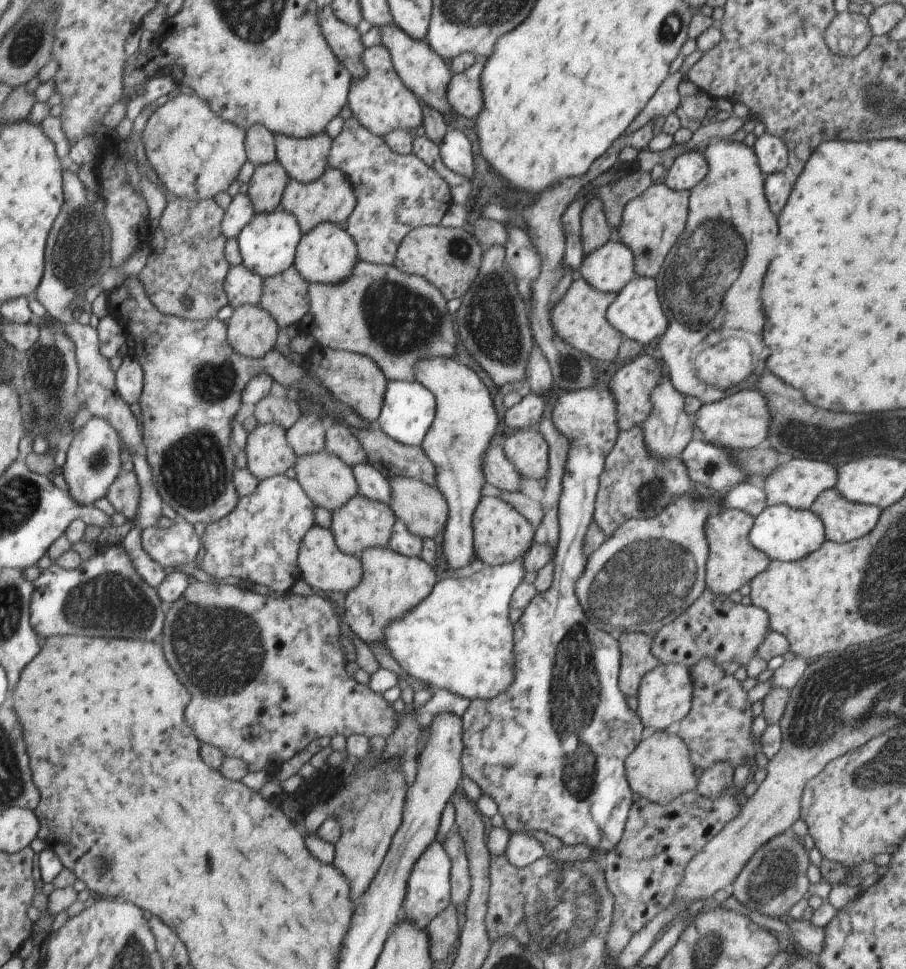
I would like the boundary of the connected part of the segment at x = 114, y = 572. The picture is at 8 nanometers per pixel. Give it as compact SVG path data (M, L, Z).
M121 544L103 548L75 570L64 569L57 563L51 564L33 584L36 590L31 602L32 625L41 638L51 638L51 634L77 634L155 640L163 634L168 607L161 600L158 589L147 585L135 570L129 553L123 550Z

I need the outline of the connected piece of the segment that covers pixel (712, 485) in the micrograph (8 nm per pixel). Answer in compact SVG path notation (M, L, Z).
M695 436L685 446L679 458L683 460L689 478L713 492L721 493L729 484L749 480L749 476L732 460L728 450Z

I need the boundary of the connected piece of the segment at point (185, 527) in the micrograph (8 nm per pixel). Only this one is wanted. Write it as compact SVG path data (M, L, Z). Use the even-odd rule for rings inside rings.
M183 518L175 519L167 528L146 527L142 530L141 539L145 552L165 568L195 562L203 546L193 523Z

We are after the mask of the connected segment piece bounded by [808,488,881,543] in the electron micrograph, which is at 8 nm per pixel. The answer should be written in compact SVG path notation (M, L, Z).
M835 488L825 489L808 508L824 525L829 541L846 543L864 537L875 528L881 508L849 501Z

